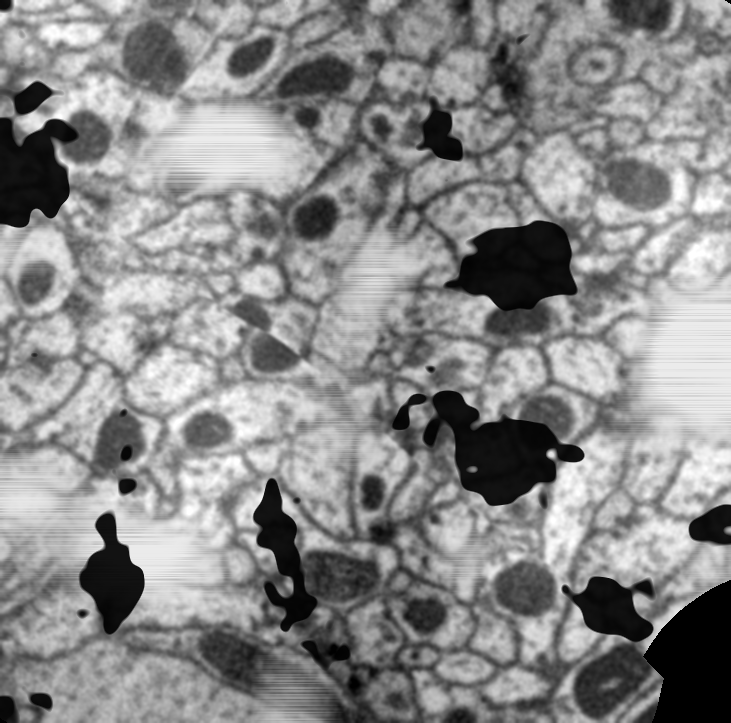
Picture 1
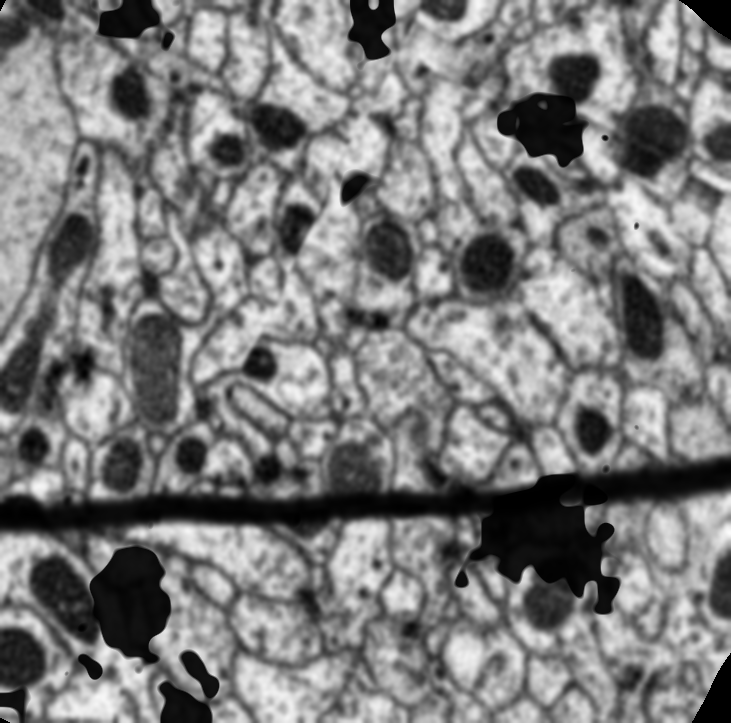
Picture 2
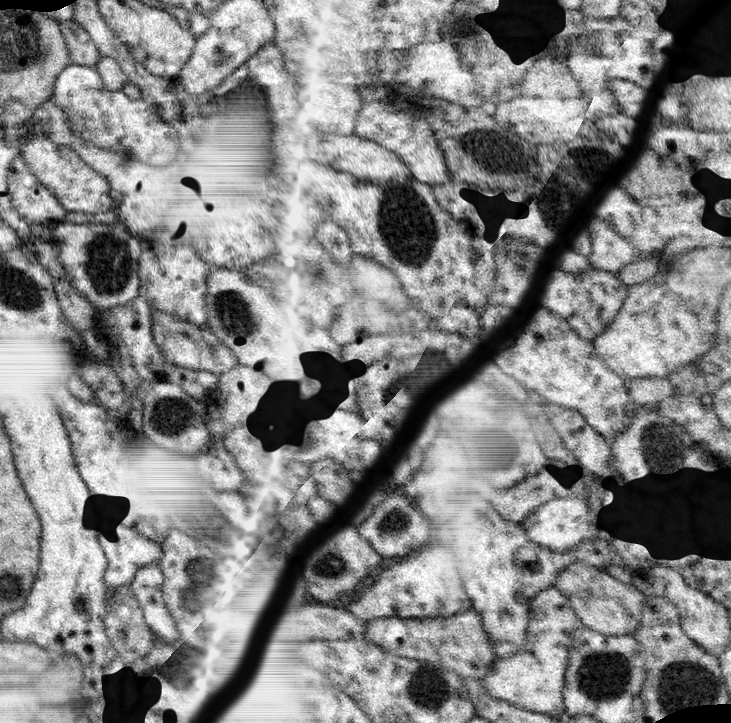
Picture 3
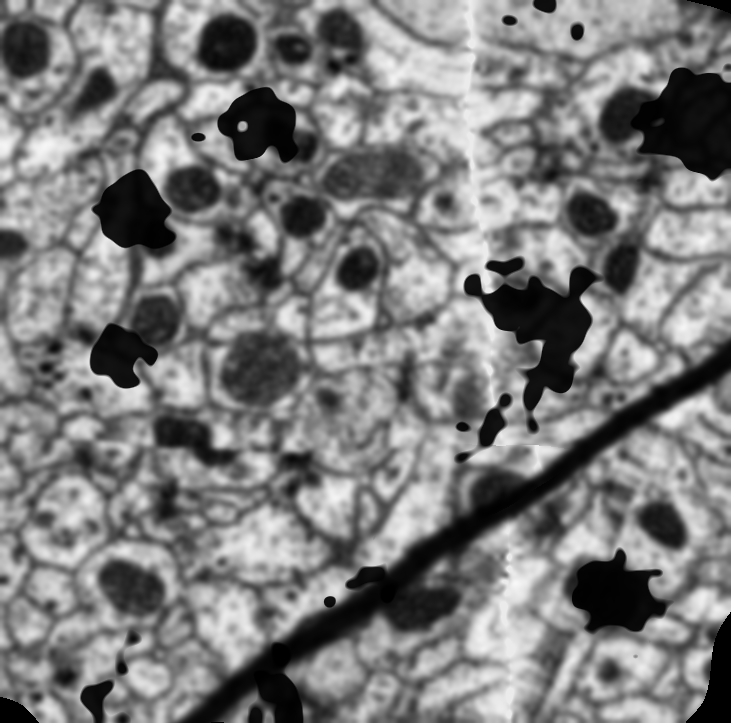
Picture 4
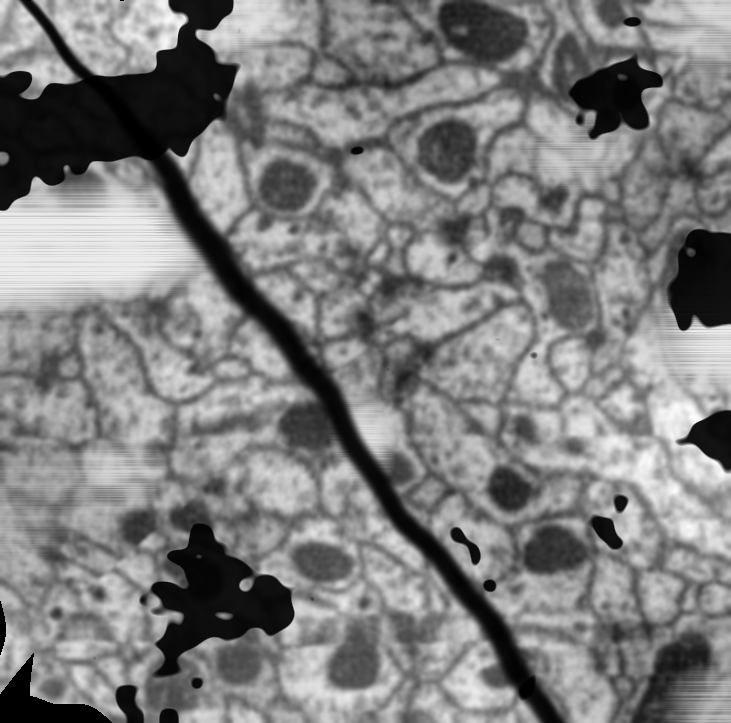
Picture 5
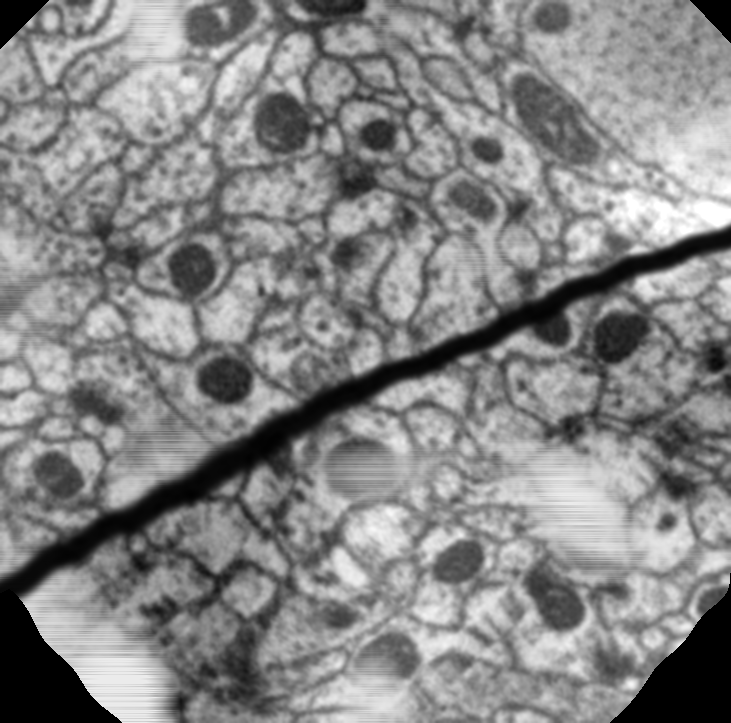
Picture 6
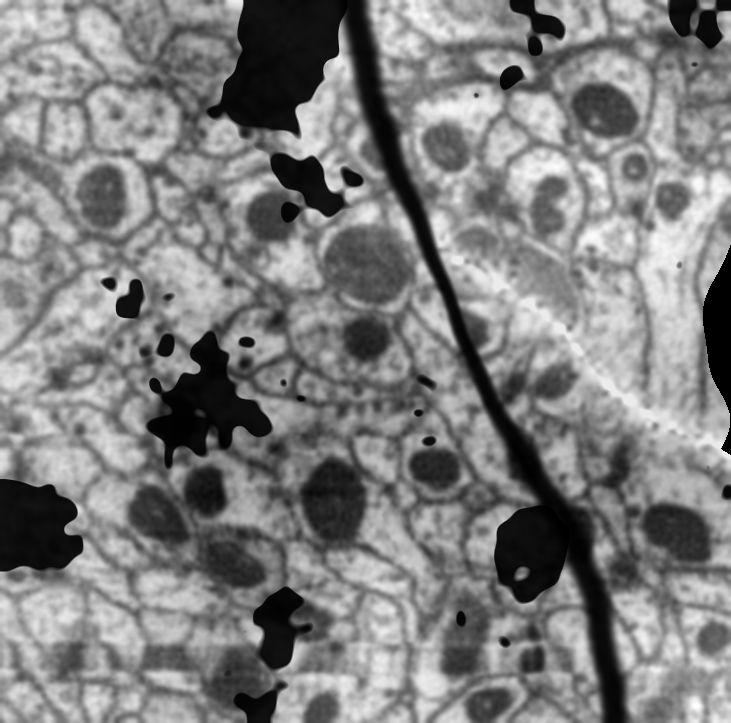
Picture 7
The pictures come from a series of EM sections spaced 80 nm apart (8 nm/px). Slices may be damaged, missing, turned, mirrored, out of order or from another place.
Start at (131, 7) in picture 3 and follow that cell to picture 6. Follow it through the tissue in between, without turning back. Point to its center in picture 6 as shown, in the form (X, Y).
(717, 515)

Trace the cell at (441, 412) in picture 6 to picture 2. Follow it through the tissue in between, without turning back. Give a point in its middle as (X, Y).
(432, 279)

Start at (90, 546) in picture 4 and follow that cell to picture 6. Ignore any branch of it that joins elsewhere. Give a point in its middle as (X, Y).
(4, 379)

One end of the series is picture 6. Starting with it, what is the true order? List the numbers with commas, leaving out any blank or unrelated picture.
6, 5, 1, 2, 4, 7, 3

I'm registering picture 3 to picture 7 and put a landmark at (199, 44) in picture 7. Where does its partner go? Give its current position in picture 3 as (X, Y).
(603, 617)

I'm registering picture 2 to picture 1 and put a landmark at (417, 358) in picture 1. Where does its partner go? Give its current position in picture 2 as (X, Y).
(369, 443)

